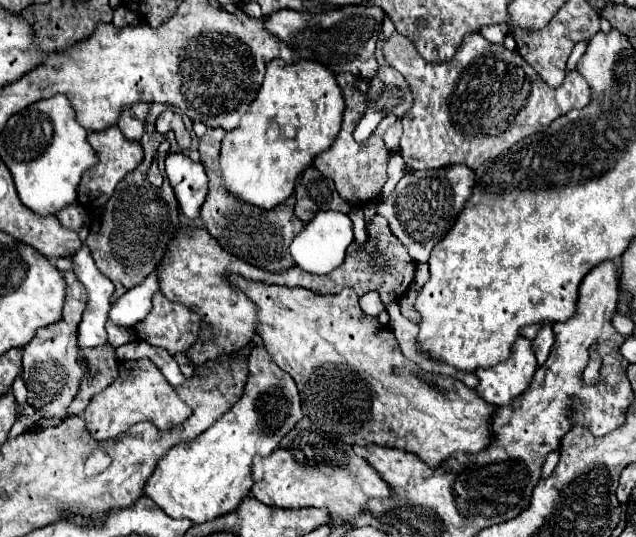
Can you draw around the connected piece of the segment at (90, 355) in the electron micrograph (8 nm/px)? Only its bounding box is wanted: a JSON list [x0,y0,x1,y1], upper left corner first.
[68,344,118,414]

